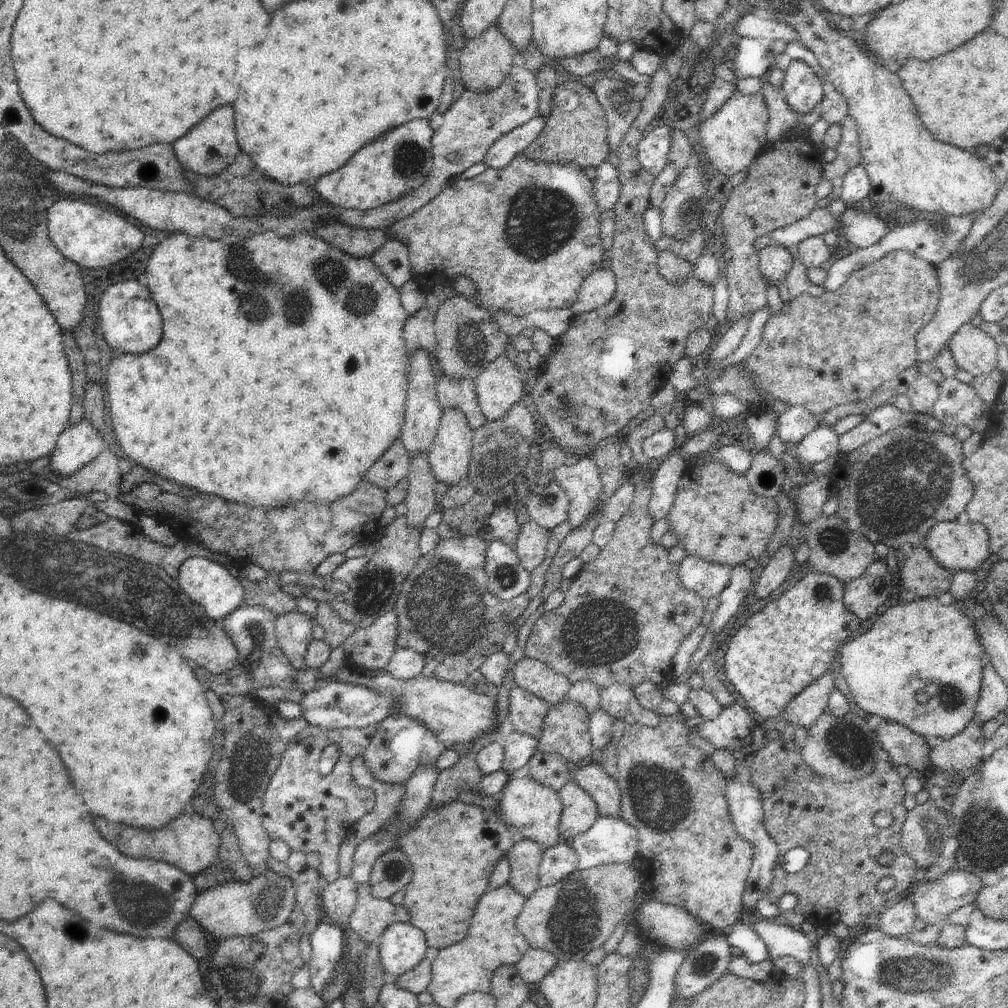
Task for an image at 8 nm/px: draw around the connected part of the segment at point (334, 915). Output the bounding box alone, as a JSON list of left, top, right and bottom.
[320,877,359,924]

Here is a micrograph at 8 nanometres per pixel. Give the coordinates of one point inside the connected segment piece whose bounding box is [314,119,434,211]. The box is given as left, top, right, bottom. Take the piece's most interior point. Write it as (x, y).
(397, 163)

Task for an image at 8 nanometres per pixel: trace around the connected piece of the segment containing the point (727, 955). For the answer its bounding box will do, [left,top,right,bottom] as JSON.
[674,931,733,999]

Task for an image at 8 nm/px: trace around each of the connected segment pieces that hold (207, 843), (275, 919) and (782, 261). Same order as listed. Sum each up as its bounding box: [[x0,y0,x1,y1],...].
[[118,812,220,878],[189,870,296,940],[758,242,794,285]]

